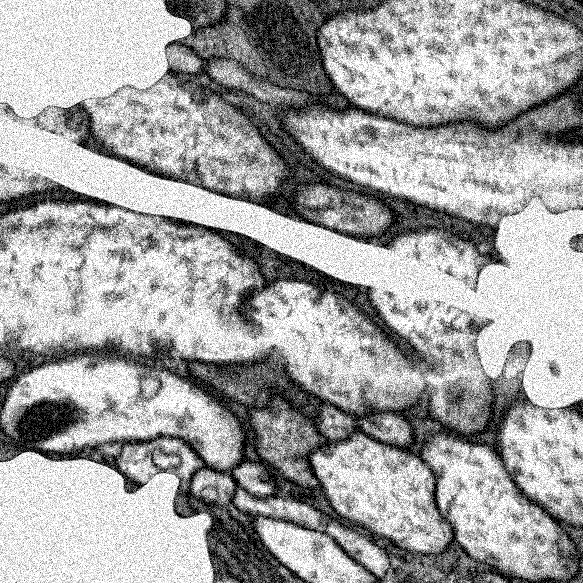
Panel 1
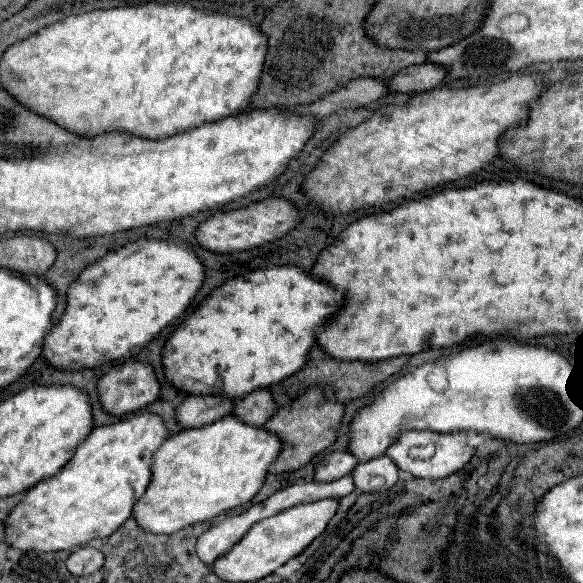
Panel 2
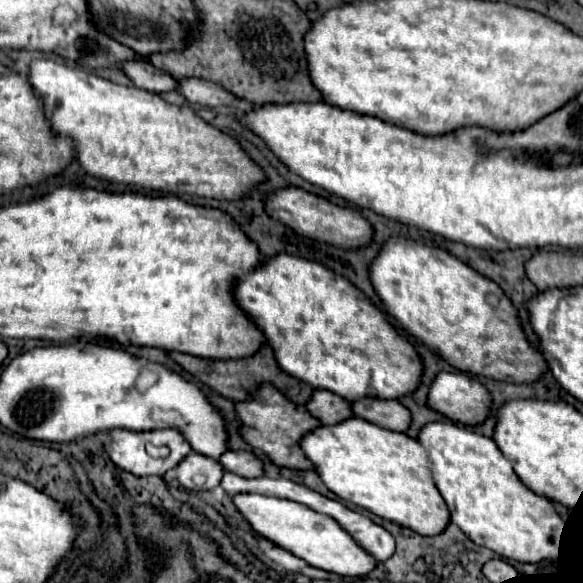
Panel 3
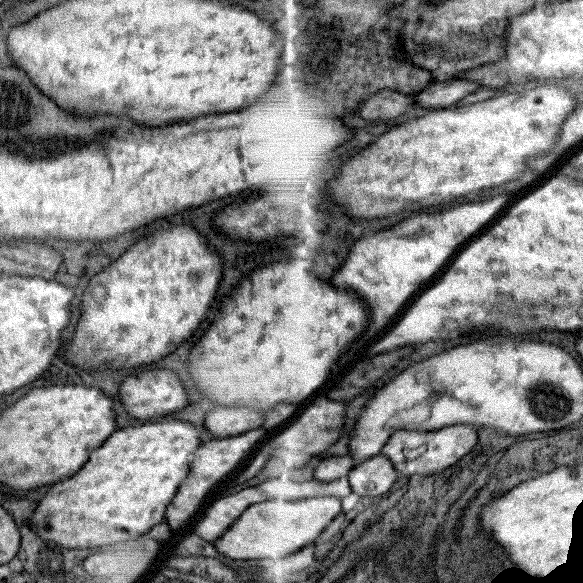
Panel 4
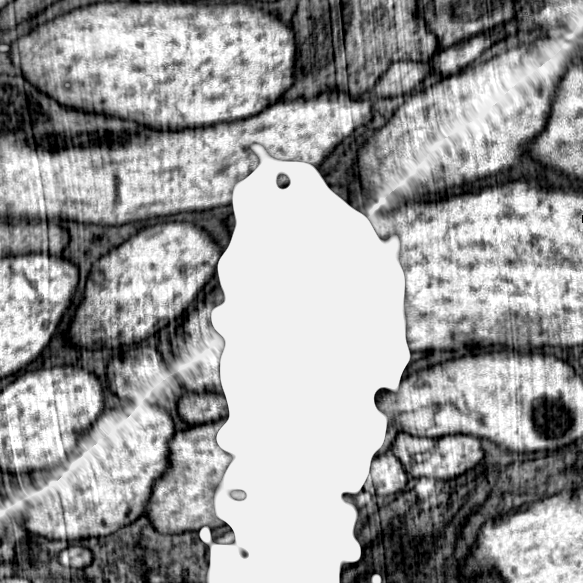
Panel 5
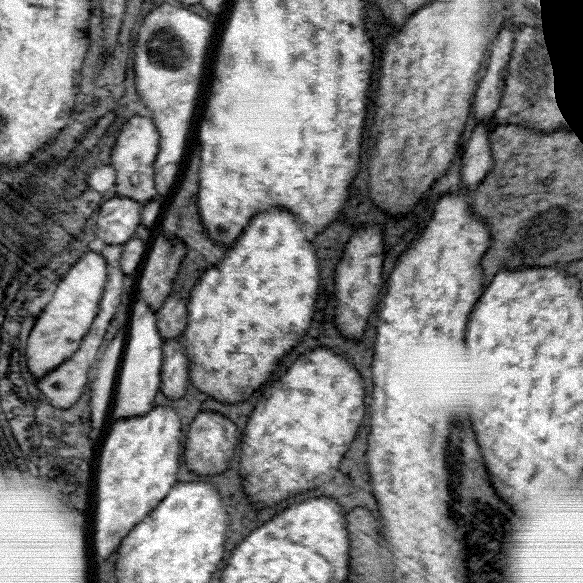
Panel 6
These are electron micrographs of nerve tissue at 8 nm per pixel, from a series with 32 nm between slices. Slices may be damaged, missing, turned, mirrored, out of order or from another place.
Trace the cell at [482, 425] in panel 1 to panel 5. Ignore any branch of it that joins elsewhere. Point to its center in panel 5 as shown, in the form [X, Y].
[140, 372]

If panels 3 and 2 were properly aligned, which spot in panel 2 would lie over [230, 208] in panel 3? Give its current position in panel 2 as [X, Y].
[348, 218]

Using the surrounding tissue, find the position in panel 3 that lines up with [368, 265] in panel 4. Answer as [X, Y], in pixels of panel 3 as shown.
[220, 239]

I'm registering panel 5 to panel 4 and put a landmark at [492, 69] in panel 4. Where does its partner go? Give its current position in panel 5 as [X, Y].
[494, 27]

